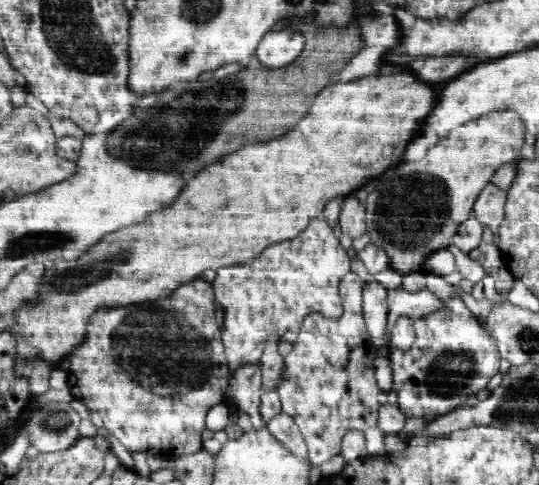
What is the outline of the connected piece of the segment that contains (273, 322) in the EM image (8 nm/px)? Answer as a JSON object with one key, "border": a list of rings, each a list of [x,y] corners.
{"border":[[[320,215],[297,238],[273,244],[249,264],[216,270],[210,284],[224,308],[221,338],[228,367],[260,359],[270,337],[300,333],[304,319],[314,313],[338,319],[343,312],[340,283],[352,272],[350,260],[330,222]]]}

